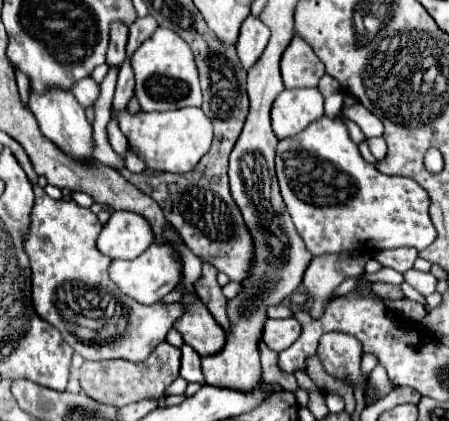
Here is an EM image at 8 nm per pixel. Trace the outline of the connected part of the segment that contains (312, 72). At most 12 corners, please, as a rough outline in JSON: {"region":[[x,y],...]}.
{"region":[[295,36],[281,60],[289,90],[315,88],[325,68]]}

